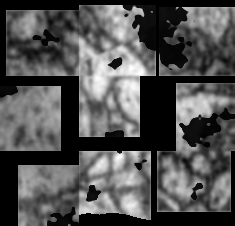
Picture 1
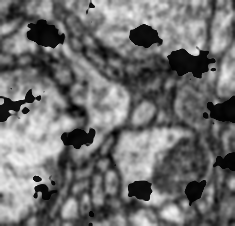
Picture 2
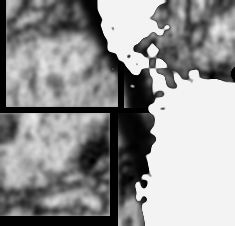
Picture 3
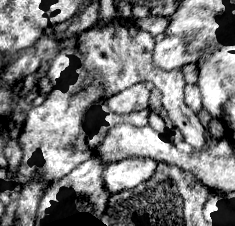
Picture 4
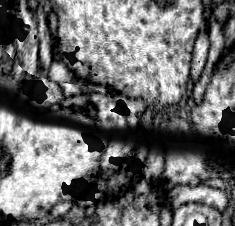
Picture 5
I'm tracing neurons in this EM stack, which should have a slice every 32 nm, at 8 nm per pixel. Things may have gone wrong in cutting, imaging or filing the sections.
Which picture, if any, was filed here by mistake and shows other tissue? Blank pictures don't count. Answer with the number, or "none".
4

